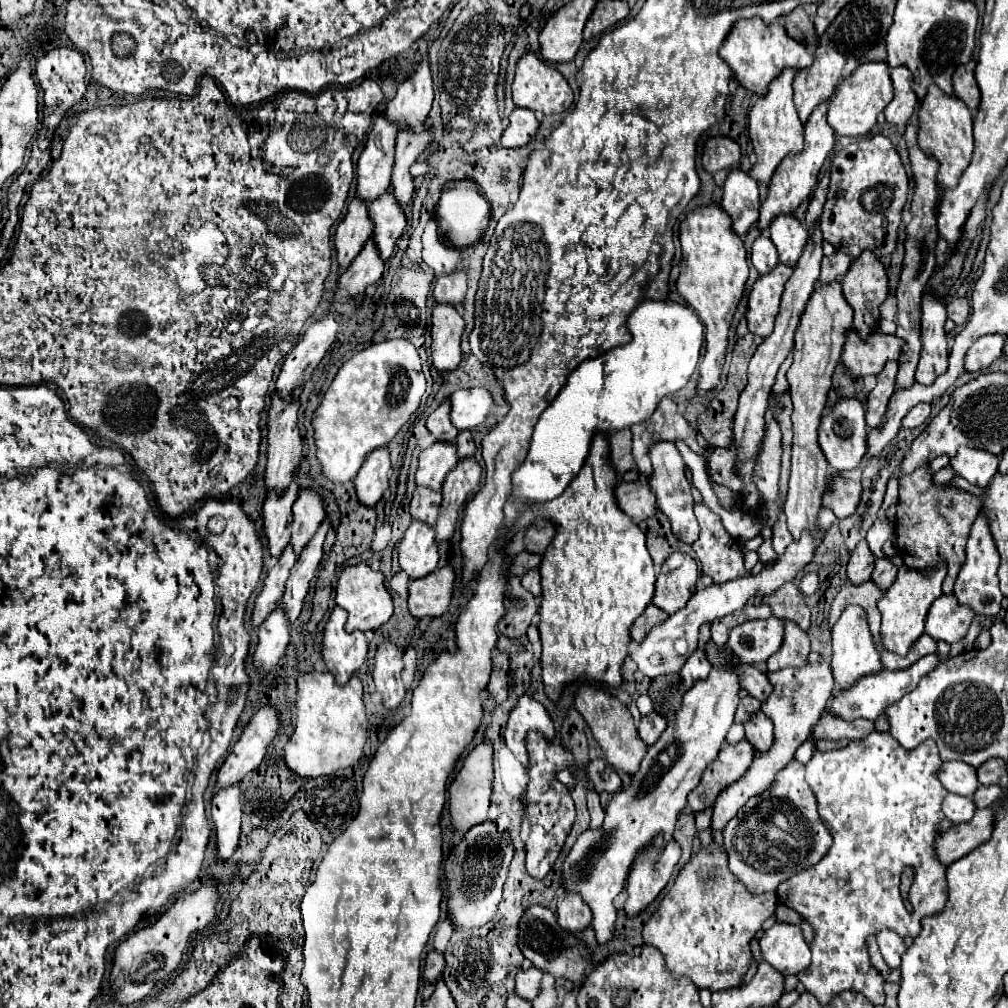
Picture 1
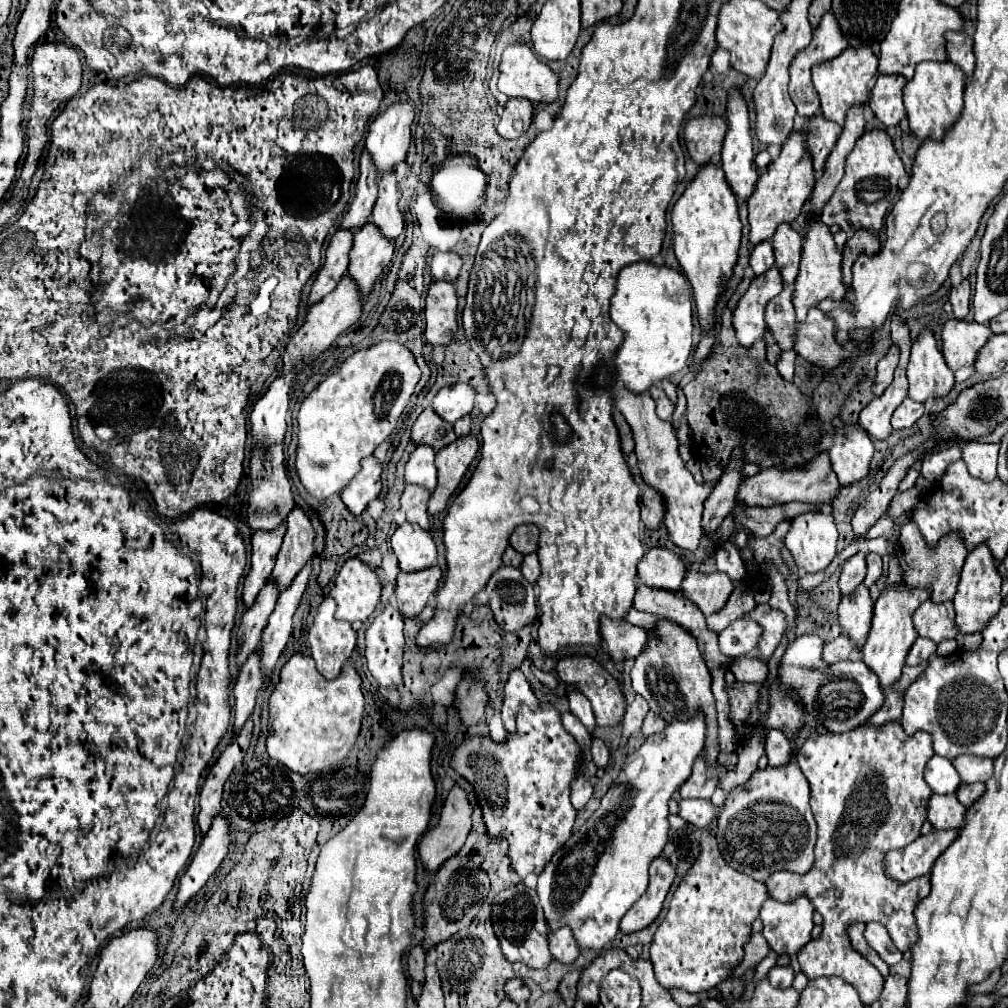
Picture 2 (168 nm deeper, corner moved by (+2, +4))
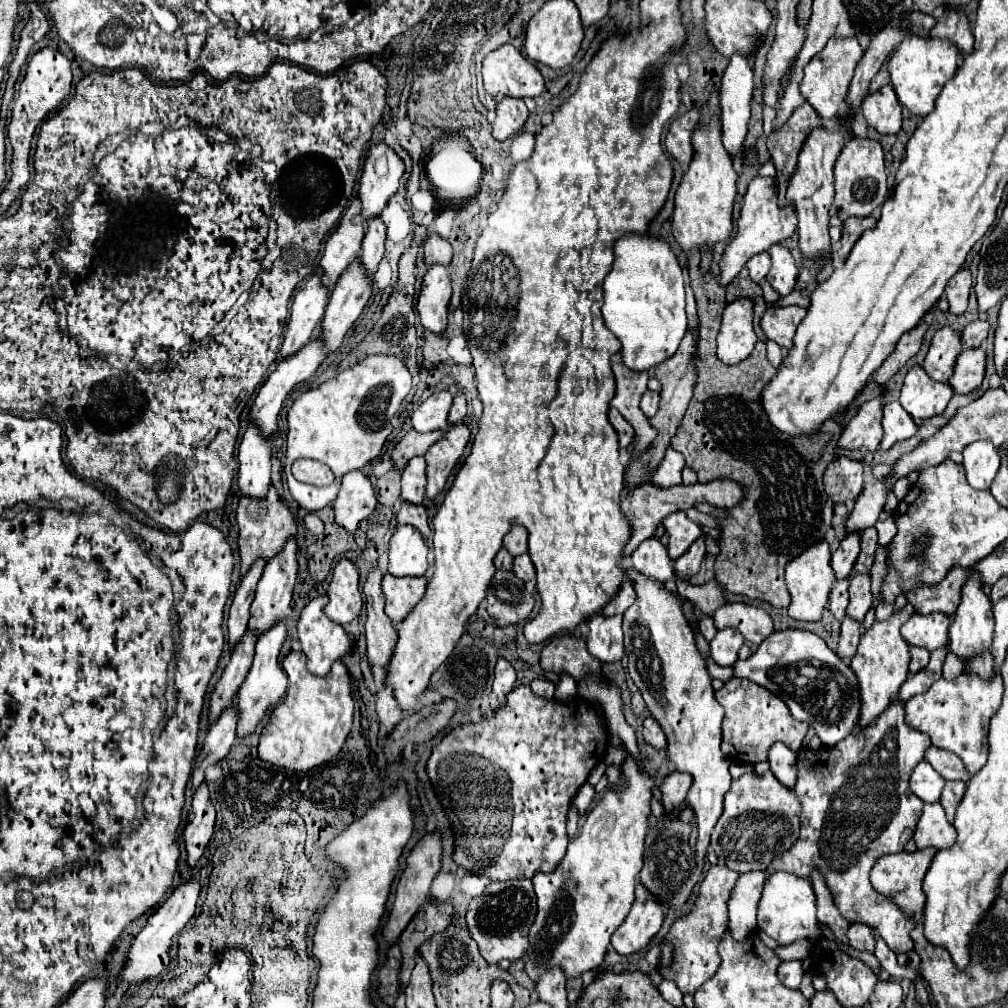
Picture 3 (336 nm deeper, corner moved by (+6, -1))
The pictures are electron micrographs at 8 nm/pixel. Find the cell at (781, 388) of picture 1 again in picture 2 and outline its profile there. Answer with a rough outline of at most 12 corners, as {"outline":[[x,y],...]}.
{"outline":[[785,285],[765,307],[765,321],[783,351],[793,347],[793,289]]}

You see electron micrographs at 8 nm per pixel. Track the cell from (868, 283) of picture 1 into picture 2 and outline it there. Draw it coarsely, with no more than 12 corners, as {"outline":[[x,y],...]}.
{"outline":[[867,229],[855,231],[843,249],[843,283],[861,251],[877,253],[879,239]]}

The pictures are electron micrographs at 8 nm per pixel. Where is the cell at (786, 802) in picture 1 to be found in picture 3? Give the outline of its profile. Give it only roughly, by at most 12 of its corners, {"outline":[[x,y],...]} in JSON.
{"outline":[[773,772],[743,774],[711,836],[719,864],[767,870],[801,832]]}

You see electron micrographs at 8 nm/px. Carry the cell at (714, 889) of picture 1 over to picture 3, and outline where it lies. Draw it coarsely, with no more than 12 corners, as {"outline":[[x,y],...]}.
{"outline":[[709,866],[657,972],[695,994],[721,964],[739,874]]}

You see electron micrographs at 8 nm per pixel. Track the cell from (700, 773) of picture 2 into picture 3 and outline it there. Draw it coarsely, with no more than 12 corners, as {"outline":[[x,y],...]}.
{"outline":[[671,772],[663,780],[663,806],[671,812],[685,800],[693,776]]}

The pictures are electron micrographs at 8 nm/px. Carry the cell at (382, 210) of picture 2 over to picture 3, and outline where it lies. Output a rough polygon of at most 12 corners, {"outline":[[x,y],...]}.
{"outline":[[369,218],[361,262],[367,274],[377,272],[385,254],[385,224]]}

